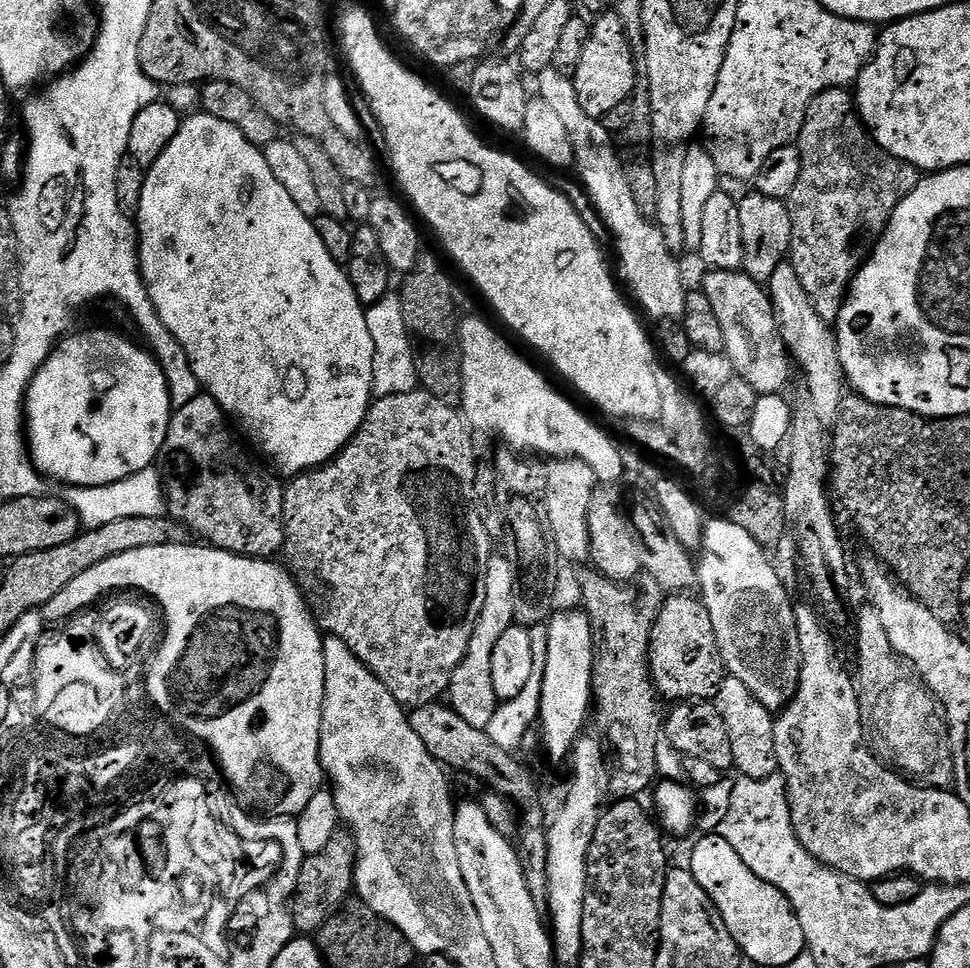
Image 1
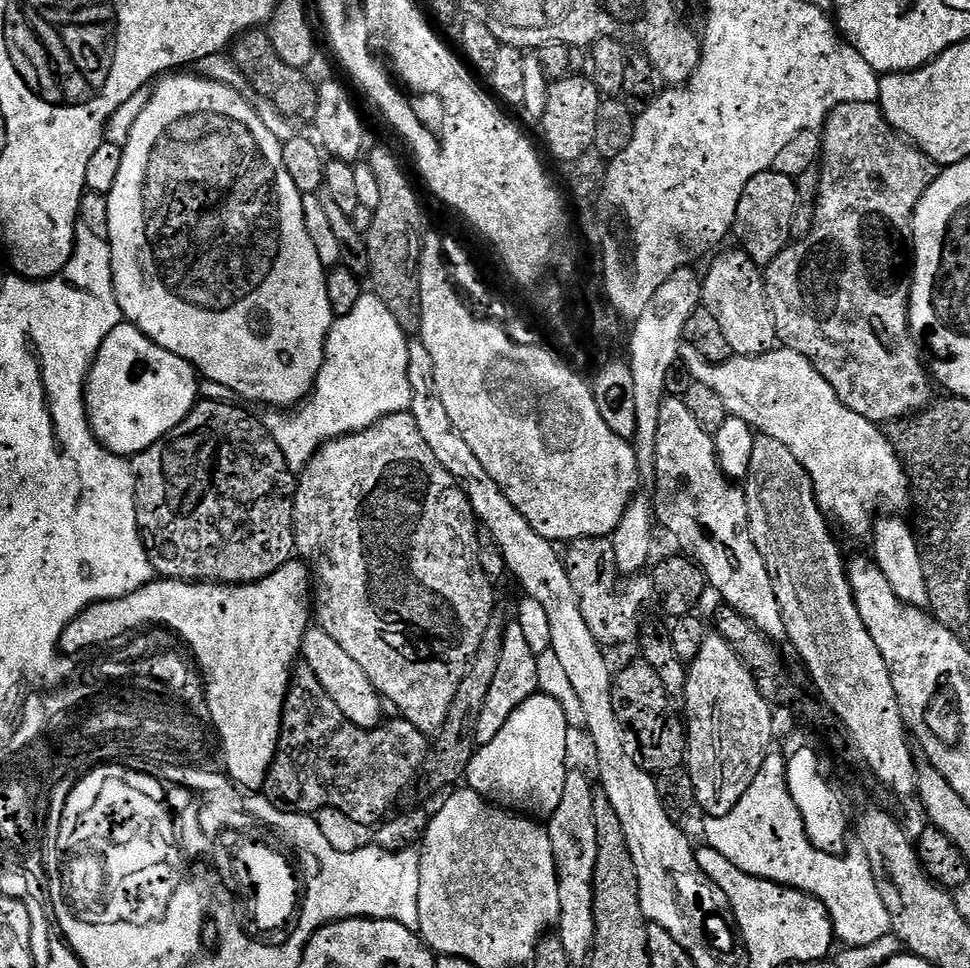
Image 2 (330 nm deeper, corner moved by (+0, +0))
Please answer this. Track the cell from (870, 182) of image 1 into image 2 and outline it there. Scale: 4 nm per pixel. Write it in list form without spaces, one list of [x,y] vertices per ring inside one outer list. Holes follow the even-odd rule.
[[[846,102],[824,123],[818,167],[820,193],[808,239],[799,245],[800,252],[780,256],[775,266],[763,269],[776,338],[809,360],[854,414],[862,414],[871,424],[888,426],[923,412],[934,400],[925,357],[908,325],[908,299],[914,267],[914,214],[922,194],[936,181],[938,165],[888,125],[879,103]]]

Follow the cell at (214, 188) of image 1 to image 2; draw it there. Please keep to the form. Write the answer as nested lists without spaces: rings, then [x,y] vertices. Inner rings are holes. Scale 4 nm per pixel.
[[[188,74],[169,75],[167,78],[161,79],[151,89],[146,110],[142,110],[142,114],[138,114],[138,122],[134,122],[134,130],[130,130],[130,138],[123,145],[122,167],[118,170],[118,179],[114,181],[114,190],[110,190],[106,194],[109,204],[109,236],[107,241],[112,248],[112,281],[114,282],[114,294],[118,298],[118,306],[122,310],[122,314],[127,323],[135,326],[142,334],[146,334],[158,346],[170,350],[170,354],[174,354],[178,358],[190,362],[203,379],[213,380],[222,386],[226,386],[232,391],[233,397],[239,398],[241,401],[253,400],[256,404],[268,404],[264,406],[272,410],[288,410],[307,400],[308,393],[316,385],[316,379],[324,365],[324,347],[328,341],[328,335],[332,329],[332,321],[334,319],[330,310],[330,298],[326,298],[326,269],[324,263],[318,258],[318,250],[314,250],[314,242],[310,242],[310,234],[306,230],[304,196],[298,190],[298,186],[294,186],[294,178],[290,178],[290,174],[286,170],[284,145],[281,144],[278,138],[274,138],[274,134],[270,134],[270,130],[266,130],[266,125],[262,123],[262,118],[258,118],[255,110],[239,94],[234,90],[230,90],[230,86],[222,86],[218,82],[207,80],[205,76],[199,74],[193,74],[193,76],[184,75]]]

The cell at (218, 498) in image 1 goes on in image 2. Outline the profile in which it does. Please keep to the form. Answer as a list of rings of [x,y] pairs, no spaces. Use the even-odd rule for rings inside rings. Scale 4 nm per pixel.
[[[200,400],[192,408],[192,413],[178,426],[174,426],[174,430],[162,437],[158,442],[154,442],[154,446],[150,446],[145,452],[139,452],[137,456],[131,457],[130,463],[132,473],[136,479],[136,517],[138,518],[138,526],[140,527],[140,538],[144,541],[144,548],[148,552],[148,557],[152,563],[152,571],[157,577],[166,580],[187,580],[197,584],[255,584],[258,580],[265,580],[270,574],[274,574],[274,570],[278,570],[287,560],[293,559],[296,552],[296,521],[294,519],[294,501],[296,498],[296,482],[297,477],[290,470],[290,466],[286,462],[286,458],[282,454],[282,450],[278,446],[278,442],[274,442],[274,438],[264,429],[263,419],[251,416],[239,403],[223,404],[222,402],[214,402],[213,400]]]

